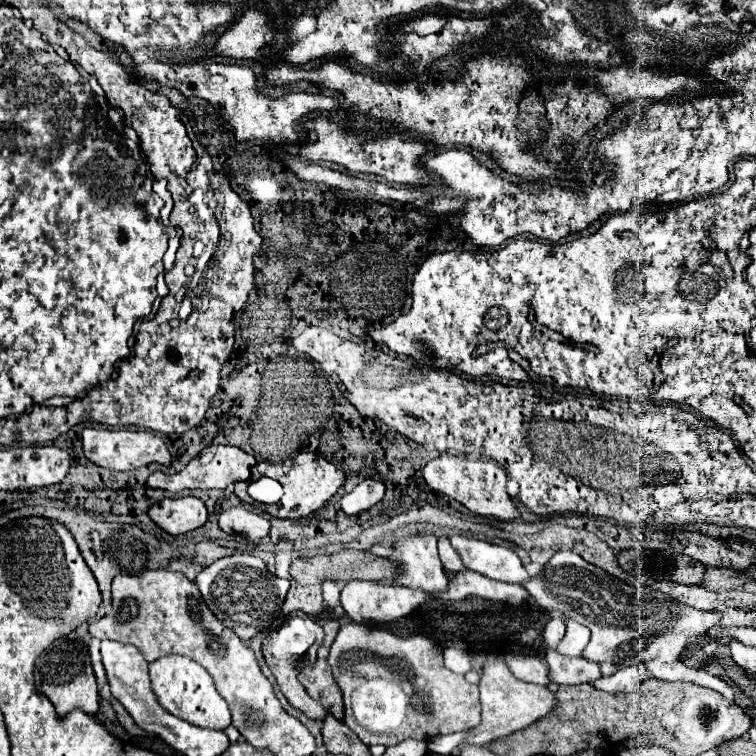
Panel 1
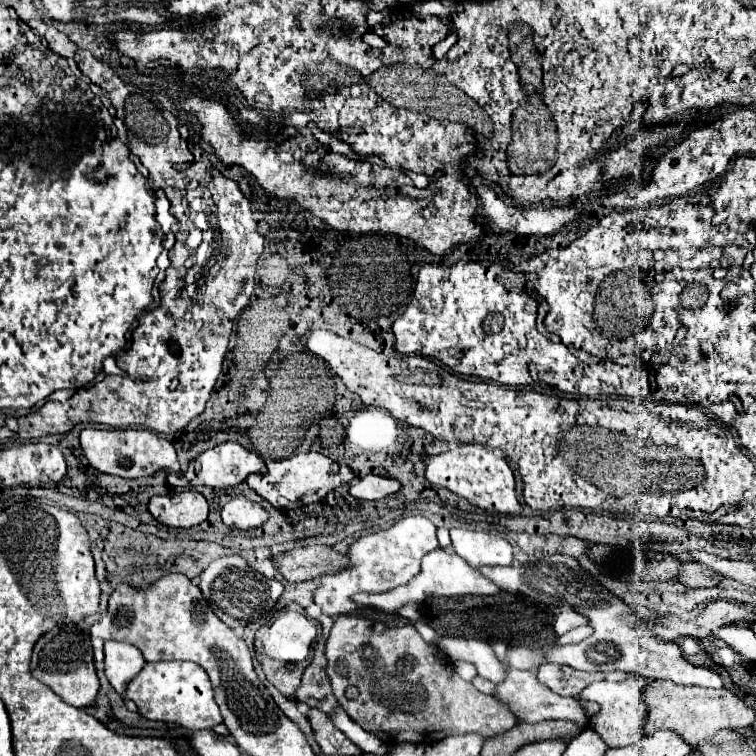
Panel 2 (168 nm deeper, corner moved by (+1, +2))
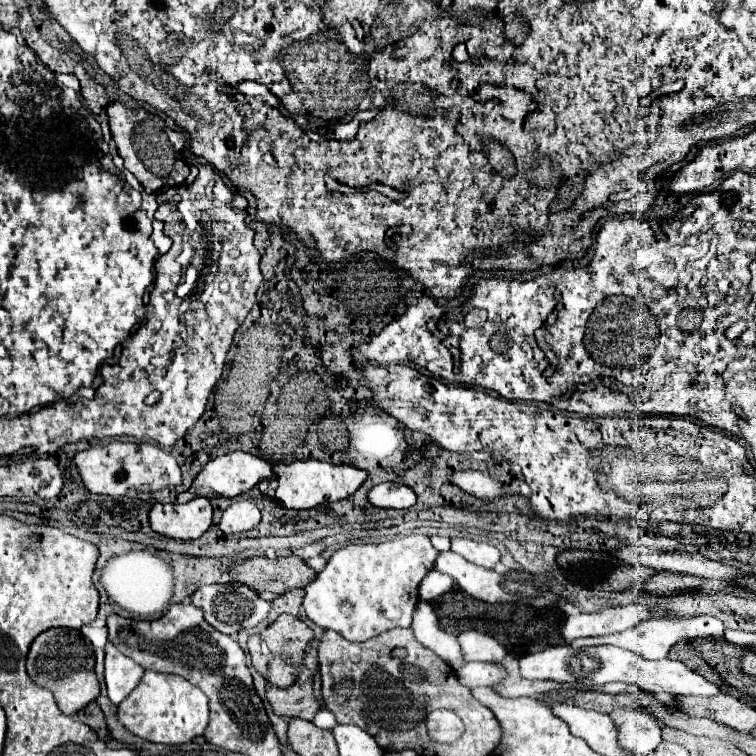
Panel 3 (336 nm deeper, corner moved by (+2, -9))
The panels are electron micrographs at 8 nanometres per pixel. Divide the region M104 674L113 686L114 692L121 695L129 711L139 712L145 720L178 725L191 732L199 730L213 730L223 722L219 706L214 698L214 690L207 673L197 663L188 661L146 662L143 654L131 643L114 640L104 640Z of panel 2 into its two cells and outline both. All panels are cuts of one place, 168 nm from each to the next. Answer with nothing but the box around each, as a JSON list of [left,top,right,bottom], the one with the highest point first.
[[104,640,146,712],[126,661,223,732]]

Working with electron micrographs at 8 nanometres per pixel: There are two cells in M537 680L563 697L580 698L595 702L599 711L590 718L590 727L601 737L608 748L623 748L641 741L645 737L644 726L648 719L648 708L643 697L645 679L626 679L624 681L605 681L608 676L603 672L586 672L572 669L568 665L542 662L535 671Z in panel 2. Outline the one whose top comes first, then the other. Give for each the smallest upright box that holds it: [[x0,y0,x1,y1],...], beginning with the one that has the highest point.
[[535,662,605,698],[579,677,648,748]]

